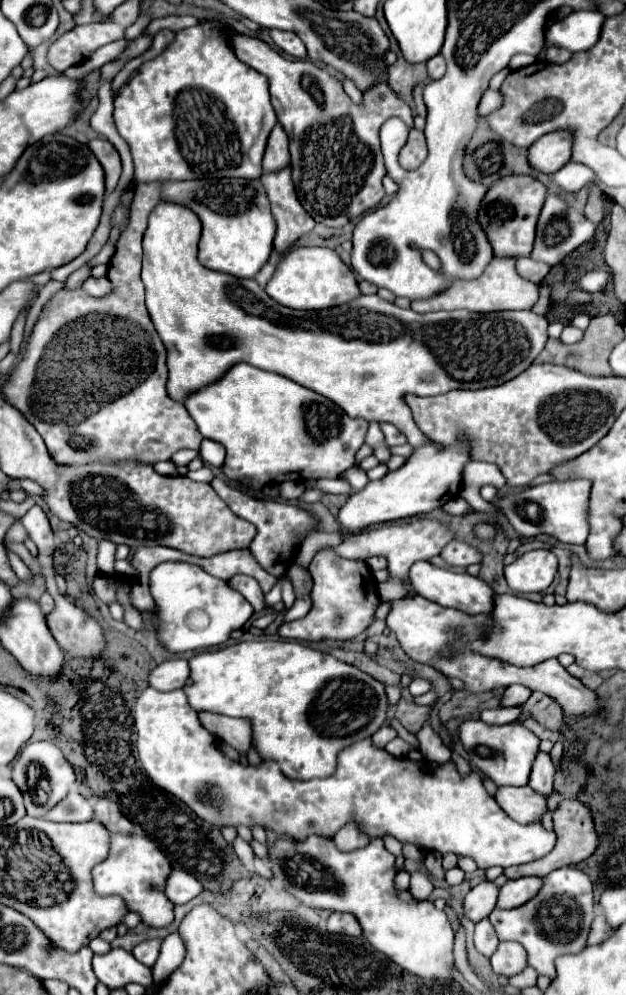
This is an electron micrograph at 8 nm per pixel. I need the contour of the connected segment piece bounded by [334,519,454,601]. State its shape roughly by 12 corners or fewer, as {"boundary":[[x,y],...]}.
{"boundary":[[416,519],[346,533],[346,559],[382,555],[384,601],[410,593],[408,569],[454,541],[444,521]]}

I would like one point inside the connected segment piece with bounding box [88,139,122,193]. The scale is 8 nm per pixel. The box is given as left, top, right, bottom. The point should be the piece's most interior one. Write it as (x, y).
(102, 148)

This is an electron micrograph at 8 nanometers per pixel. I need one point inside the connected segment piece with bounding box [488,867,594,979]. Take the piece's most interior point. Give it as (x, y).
(556, 922)

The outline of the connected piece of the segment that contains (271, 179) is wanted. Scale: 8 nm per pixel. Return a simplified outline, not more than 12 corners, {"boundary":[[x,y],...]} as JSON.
{"boundary":[[290,167],[262,183],[278,225],[274,249],[284,255],[316,221],[304,211]]}

